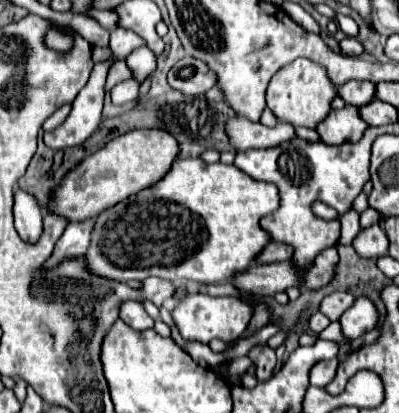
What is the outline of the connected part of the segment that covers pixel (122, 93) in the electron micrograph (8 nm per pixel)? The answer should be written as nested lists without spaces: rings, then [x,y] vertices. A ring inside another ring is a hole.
[[[123,80],[111,90],[111,100],[113,104],[125,104],[125,102],[133,102],[137,94],[139,94],[139,84],[135,80]]]

